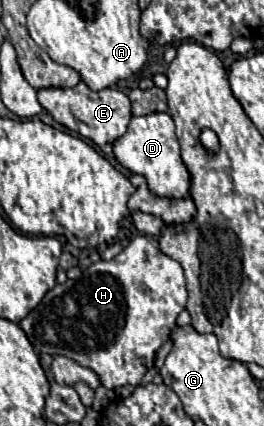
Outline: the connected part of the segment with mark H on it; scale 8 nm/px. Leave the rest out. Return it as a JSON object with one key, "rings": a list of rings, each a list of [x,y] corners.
{"rings":[[[138,235],[110,261],[92,263],[80,279],[66,281],[50,289],[42,303],[30,315],[20,321],[22,331],[36,349],[36,353],[64,355],[90,367],[106,389],[118,389],[124,385],[138,385],[148,369],[154,367],[154,355],[164,341],[170,337],[170,327],[176,325],[178,313],[186,307],[186,277],[182,265],[160,251],[148,237]]]}

